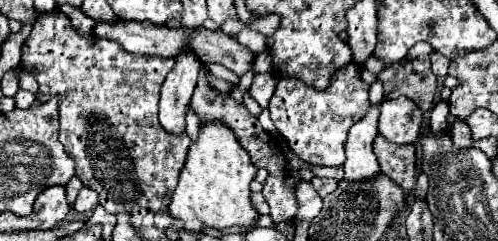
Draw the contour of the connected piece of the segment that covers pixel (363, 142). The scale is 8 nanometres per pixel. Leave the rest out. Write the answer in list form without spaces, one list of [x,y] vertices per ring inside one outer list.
[[[370,106],[368,114],[360,122],[356,122],[348,132],[346,162],[342,166],[346,172],[344,180],[348,182],[364,182],[380,174],[380,166],[372,150],[372,142],[378,134],[378,116],[380,108]]]

